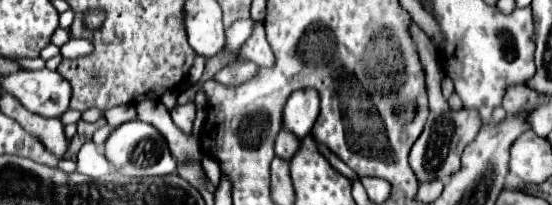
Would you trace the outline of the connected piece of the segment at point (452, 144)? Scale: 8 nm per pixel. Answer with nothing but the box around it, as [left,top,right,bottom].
[410,20,480,184]

